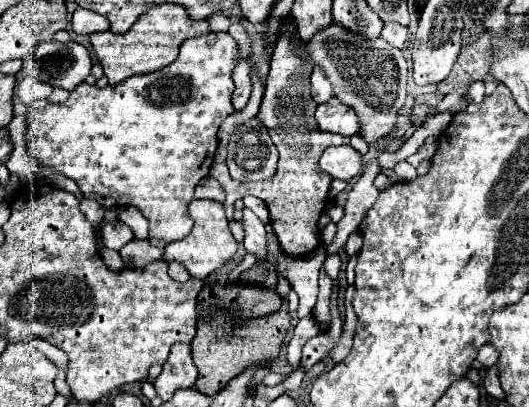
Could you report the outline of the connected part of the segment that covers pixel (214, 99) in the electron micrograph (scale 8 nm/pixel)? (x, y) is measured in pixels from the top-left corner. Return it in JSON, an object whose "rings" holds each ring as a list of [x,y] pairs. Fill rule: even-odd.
{"rings":[[[208,32],[188,38],[180,46],[178,58],[154,74],[132,76],[124,80],[124,84],[106,88],[78,84],[66,102],[48,104],[44,110],[32,110],[30,120],[34,122],[34,130],[26,136],[28,150],[36,164],[72,178],[84,198],[96,200],[102,208],[136,206],[150,222],[148,242],[164,248],[188,236],[192,230],[188,204],[194,200],[194,188],[208,176],[214,162],[214,152],[218,148],[216,132],[222,120],[234,112],[234,64],[236,42],[228,32]]]}

